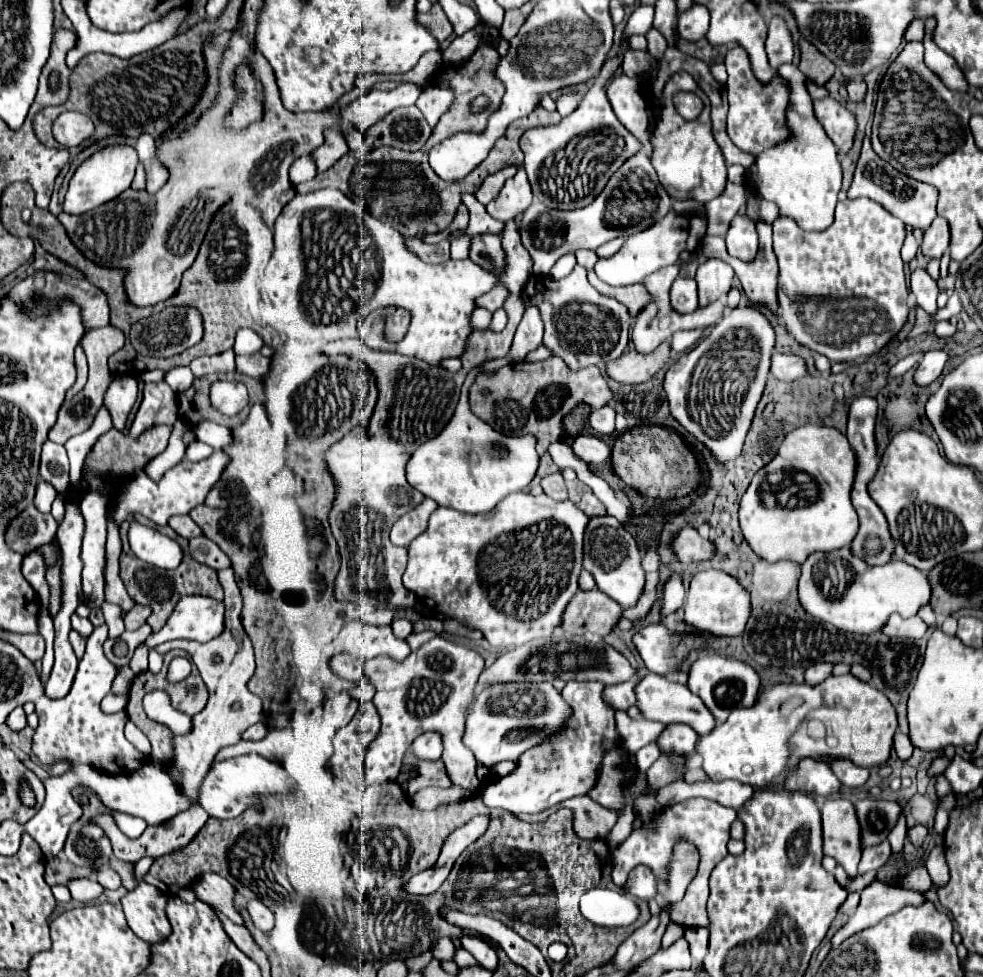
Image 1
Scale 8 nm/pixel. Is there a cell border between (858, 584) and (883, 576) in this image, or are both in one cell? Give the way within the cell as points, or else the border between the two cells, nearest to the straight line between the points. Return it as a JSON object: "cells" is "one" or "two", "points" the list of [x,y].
{"cells":"one","points":[[870,579]]}

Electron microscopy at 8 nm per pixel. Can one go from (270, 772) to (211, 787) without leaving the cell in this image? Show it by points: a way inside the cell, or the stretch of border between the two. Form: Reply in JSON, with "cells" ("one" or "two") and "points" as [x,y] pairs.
{"cells":"one","points":[[217,793]]}

